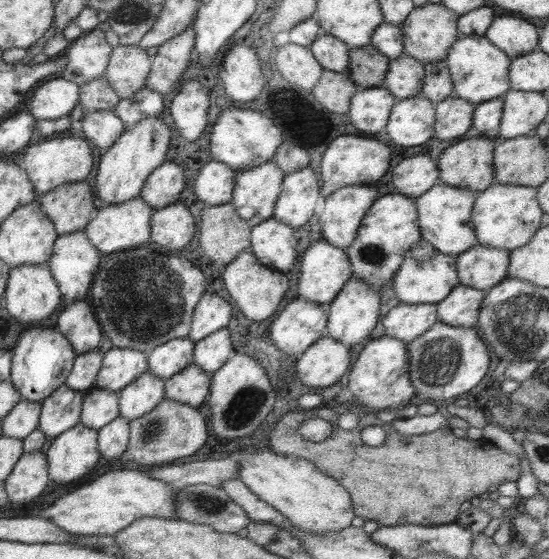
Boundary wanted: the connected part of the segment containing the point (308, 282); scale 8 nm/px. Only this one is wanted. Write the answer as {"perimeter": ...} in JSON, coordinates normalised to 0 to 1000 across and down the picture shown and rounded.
{"perimeter":[[[581,420],[559,442],[550,456],[550,485],[546,506],[539,506],[536,528],[557,538],[576,538],[579,544],[599,546],[619,524],[627,508],[643,497],[643,485],[636,465],[632,444],[612,442]]]}

